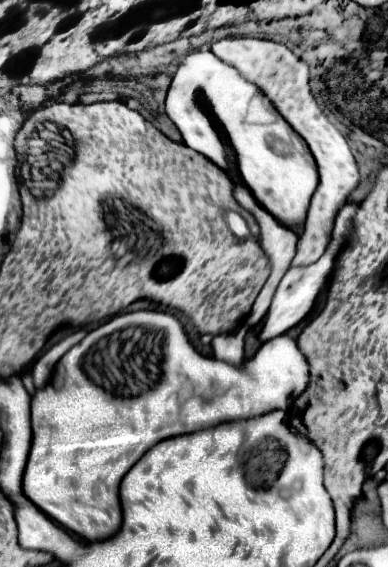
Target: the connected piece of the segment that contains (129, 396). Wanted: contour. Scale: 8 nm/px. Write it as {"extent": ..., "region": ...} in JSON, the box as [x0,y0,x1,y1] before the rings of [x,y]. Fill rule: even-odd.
{"extent":[24,310,308,542],"region":[[[136,310],[118,314],[106,324],[90,330],[80,344],[72,346],[68,354],[64,354],[60,362],[66,372],[64,386],[58,390],[38,390],[32,400],[32,450],[28,468],[24,470],[24,494],[42,512],[88,542],[106,540],[116,534],[122,524],[118,498],[120,480],[138,462],[138,458],[162,438],[198,432],[200,428],[214,426],[230,418],[252,418],[264,414],[266,410],[282,408],[292,404],[308,384],[308,362],[296,340],[290,336],[278,336],[266,342],[244,368],[232,368],[230,364],[212,358],[214,366],[210,372],[204,372],[206,384],[196,384],[194,346],[190,344],[182,322],[164,310]],[[110,366],[118,372],[114,386],[104,384],[104,376],[110,372]]]}

